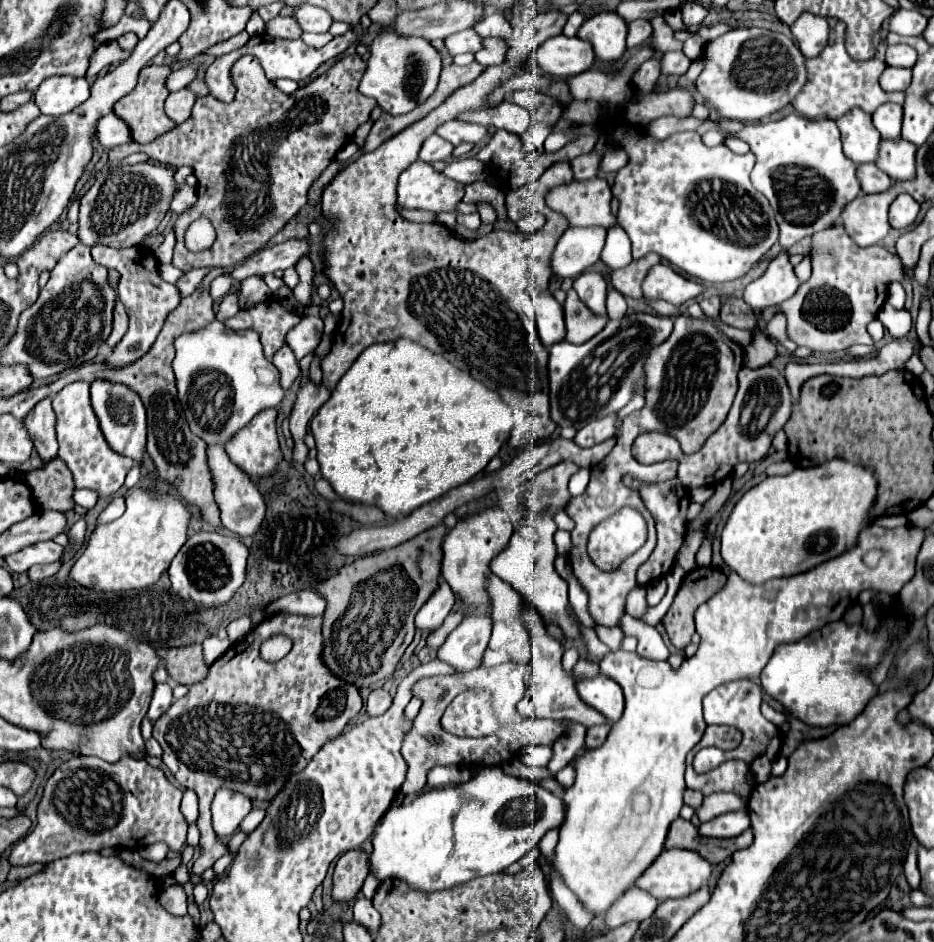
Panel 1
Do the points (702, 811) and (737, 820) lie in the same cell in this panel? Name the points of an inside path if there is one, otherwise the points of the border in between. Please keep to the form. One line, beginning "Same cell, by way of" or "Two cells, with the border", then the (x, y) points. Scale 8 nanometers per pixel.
Two cells, with the border (701, 823), (707, 823), (708, 821), (714, 819), (714, 817), (724, 815), (724, 813), (739, 811), (747, 808)

